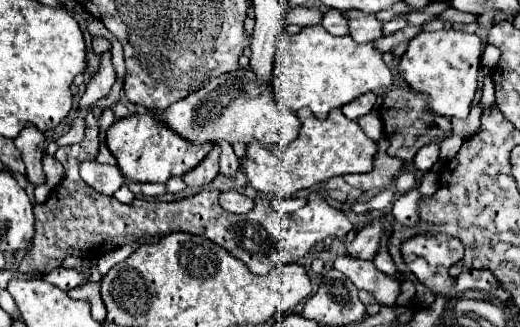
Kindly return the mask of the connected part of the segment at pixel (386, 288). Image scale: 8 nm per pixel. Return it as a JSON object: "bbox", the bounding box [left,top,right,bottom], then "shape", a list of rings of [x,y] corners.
{"bbox":[333,253,399,305],"shape":[[[343,253],[337,255],[333,267],[337,267],[345,277],[349,277],[357,289],[367,289],[369,293],[373,293],[379,305],[395,305],[399,295],[399,281],[389,279],[389,275],[381,275],[381,271],[373,267],[373,261],[353,259],[351,255]]]}

